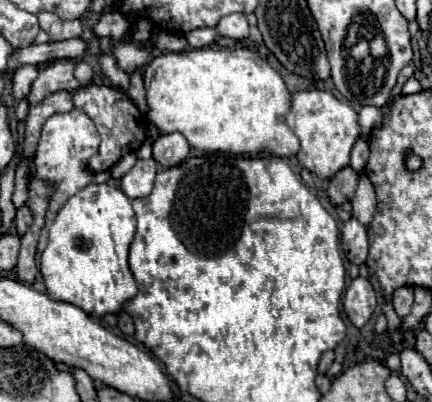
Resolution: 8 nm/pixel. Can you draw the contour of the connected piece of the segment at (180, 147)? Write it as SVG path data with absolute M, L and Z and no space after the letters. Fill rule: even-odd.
M168 133L168 135L160 135L154 143L152 143L152 159L156 163L160 163L162 167L174 167L180 165L186 155L188 155L190 147L184 139L182 133Z

